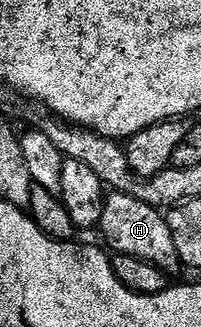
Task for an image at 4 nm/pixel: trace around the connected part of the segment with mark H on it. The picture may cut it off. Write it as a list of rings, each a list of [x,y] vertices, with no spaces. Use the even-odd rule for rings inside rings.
[[[112,191],[104,199],[98,231],[103,232],[107,239],[106,247],[112,253],[141,258],[145,262],[156,264],[162,272],[168,274],[180,271],[177,246],[173,242],[173,230],[169,230],[166,215],[160,209],[141,202],[130,192]]]

